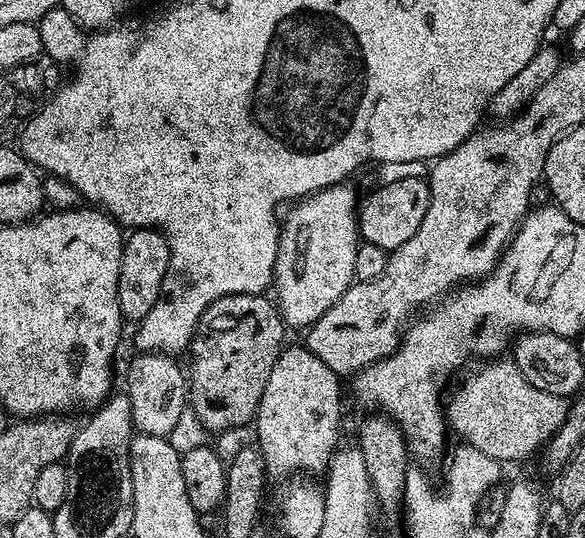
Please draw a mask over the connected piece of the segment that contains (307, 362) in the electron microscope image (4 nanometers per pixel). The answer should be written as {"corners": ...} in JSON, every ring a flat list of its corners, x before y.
{"corners":[[290,344,282,348,275,367,271,367,271,379,263,391,263,399,257,408,255,444,265,460,266,474,292,478,294,475,324,474,328,470,333,454,339,448,337,436,341,433,341,381,342,378,323,359,319,359,304,344]]}

